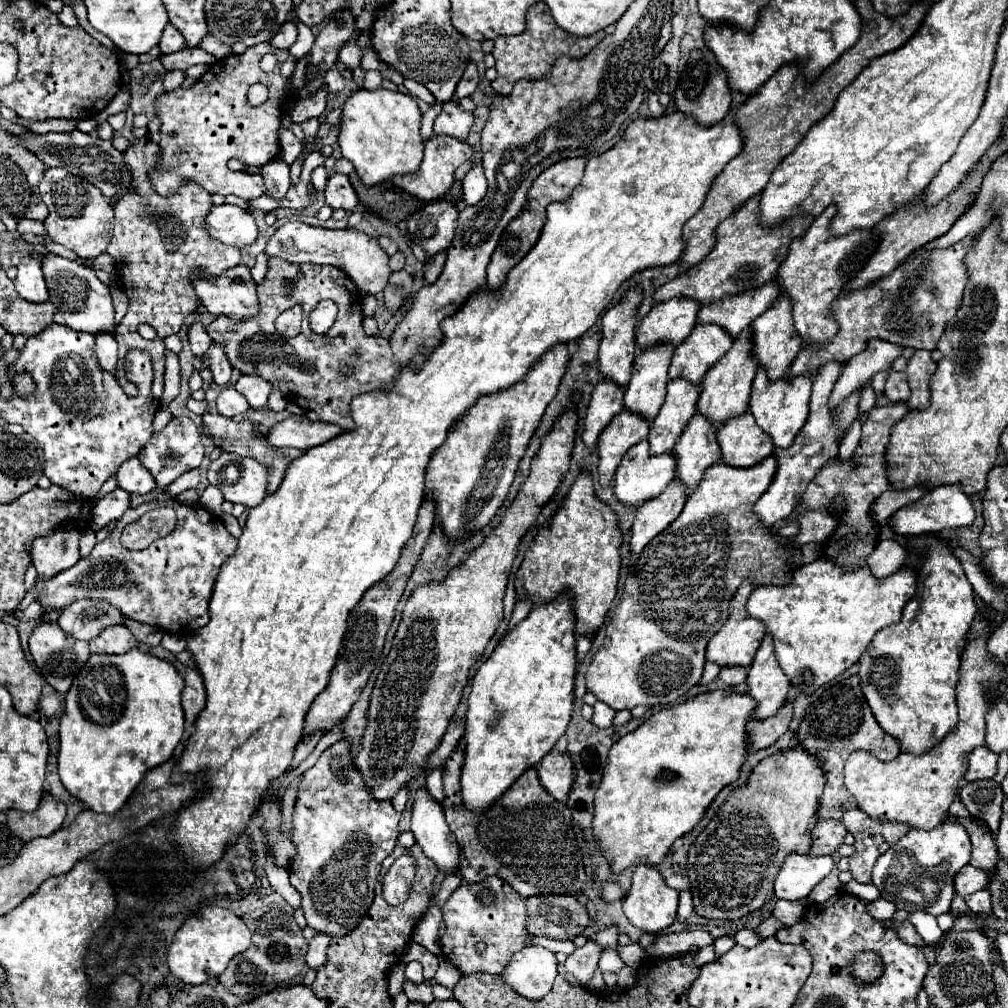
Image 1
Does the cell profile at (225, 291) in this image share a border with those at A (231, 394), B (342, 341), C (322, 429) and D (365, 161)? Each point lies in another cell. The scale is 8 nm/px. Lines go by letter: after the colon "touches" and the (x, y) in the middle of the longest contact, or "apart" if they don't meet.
A: apart
B: touches (246, 317)
C: apart
D: apart

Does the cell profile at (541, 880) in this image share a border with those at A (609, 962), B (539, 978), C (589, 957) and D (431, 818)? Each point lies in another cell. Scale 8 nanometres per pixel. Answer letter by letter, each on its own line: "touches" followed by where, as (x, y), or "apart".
A: apart
B: apart
C: apart
D: touches (452, 836)

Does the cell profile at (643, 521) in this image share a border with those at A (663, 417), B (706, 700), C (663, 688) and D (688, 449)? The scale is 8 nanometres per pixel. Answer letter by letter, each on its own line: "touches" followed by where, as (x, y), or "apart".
A: apart
B: apart
C: touches (666, 527)
D: touches (682, 485)

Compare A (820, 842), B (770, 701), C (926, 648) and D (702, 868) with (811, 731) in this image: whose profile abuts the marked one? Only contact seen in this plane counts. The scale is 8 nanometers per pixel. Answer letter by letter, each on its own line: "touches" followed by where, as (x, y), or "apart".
A: touches (829, 818)
B: apart
C: touches (875, 716)
D: touches (824, 775)

